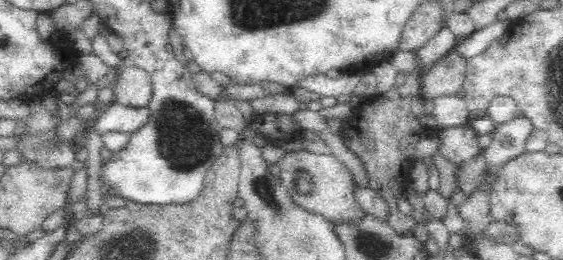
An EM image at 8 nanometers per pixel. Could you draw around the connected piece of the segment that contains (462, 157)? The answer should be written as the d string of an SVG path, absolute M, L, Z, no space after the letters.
M472 120L458 126L443 127L441 133L435 137L439 141L439 156L454 166L462 166L485 150L478 142L480 133L472 125Z

